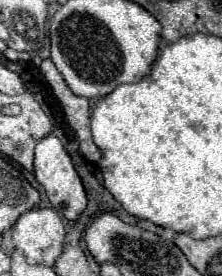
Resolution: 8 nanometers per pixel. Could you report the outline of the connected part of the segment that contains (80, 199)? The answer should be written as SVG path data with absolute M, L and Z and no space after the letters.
M53 134L43 138L35 146L35 178L45 188L45 194L49 198L49 202L53 204L53 208L61 216L65 216L67 220L77 220L79 218L79 214L87 206L87 194L85 194L85 188L83 188L83 182L81 182L79 174L75 172L71 156L67 154L63 144Z

